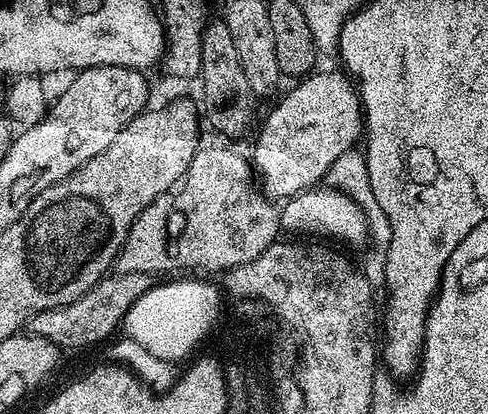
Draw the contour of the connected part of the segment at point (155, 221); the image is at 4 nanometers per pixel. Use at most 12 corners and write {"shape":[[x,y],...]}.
{"shape":[[203,146],[130,226],[123,275],[225,273],[279,237],[251,160]]}

